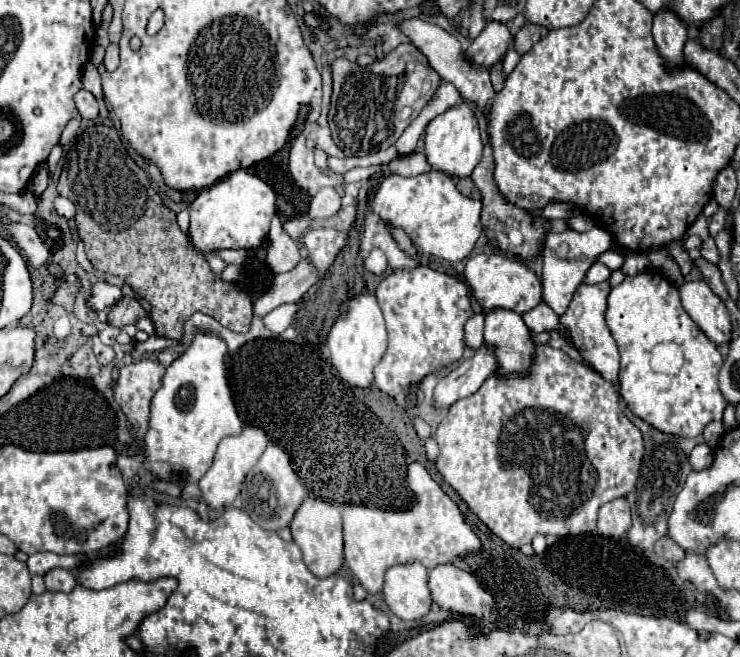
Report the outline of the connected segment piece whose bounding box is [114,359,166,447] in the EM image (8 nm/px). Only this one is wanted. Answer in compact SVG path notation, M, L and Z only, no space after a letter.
M142 359L120 367L118 381L114 383L114 401L122 409L124 417L134 429L136 443L144 447L144 435L148 431L150 401L160 389L164 377L164 365L152 359Z

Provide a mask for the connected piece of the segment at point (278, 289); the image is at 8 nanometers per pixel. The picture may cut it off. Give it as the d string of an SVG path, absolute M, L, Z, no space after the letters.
M302 259L292 271L274 277L270 289L258 297L254 311L260 317L264 317L278 305L296 303L314 283L318 283L318 279L320 279L320 271L316 271L316 267L312 267L308 259Z

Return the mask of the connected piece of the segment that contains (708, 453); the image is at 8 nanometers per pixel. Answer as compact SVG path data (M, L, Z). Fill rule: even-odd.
M707 444L697 445L688 457L689 462L695 471L704 470L712 465L714 451Z

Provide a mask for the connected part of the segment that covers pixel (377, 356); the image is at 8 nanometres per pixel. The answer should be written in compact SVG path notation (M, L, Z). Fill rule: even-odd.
M360 293L350 295L348 301L342 305L334 325L330 327L328 335L321 347L322 357L332 361L340 377L354 385L354 387L372 387L372 369L382 359L386 351L386 327L384 315L374 293Z

